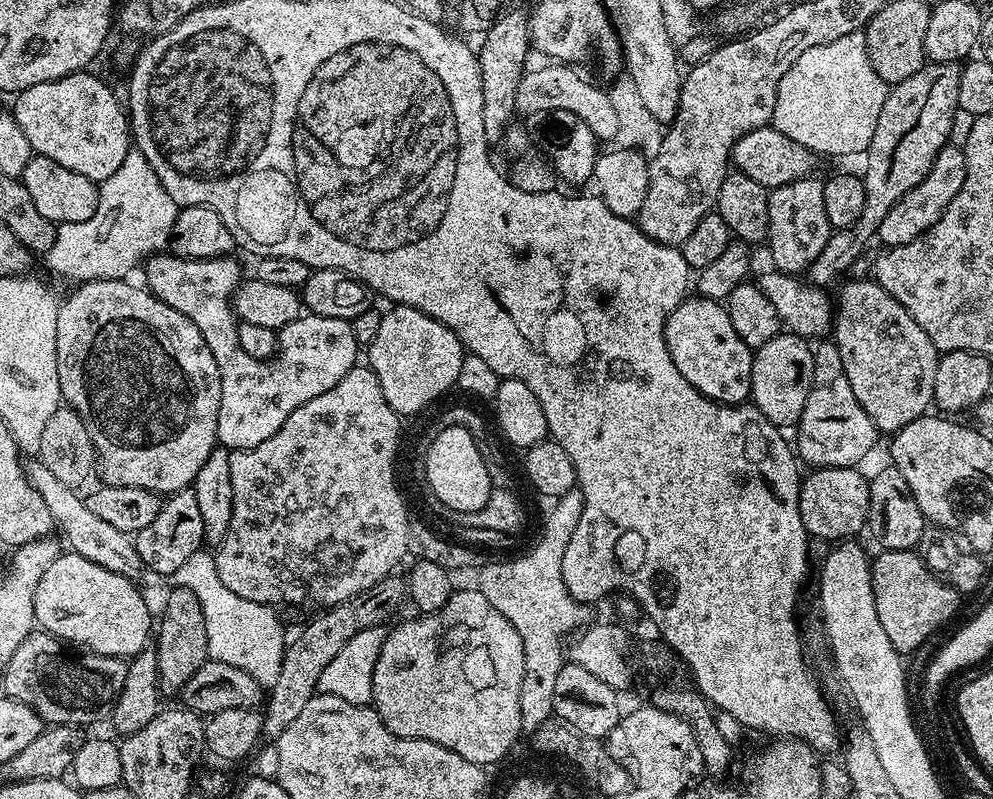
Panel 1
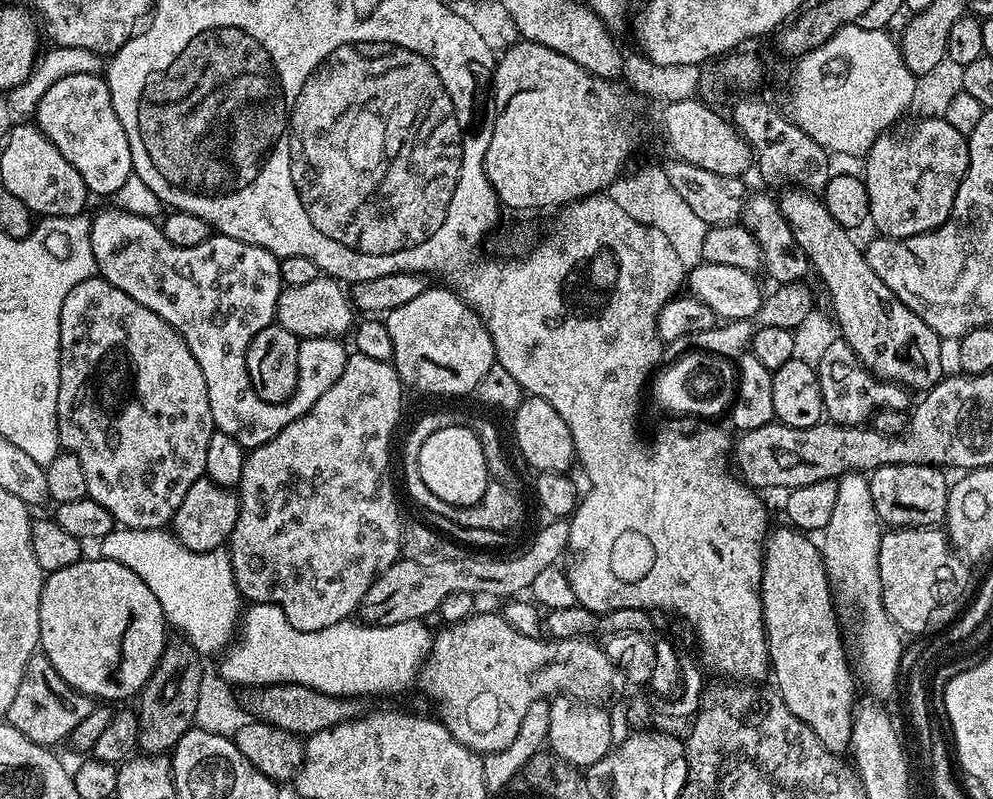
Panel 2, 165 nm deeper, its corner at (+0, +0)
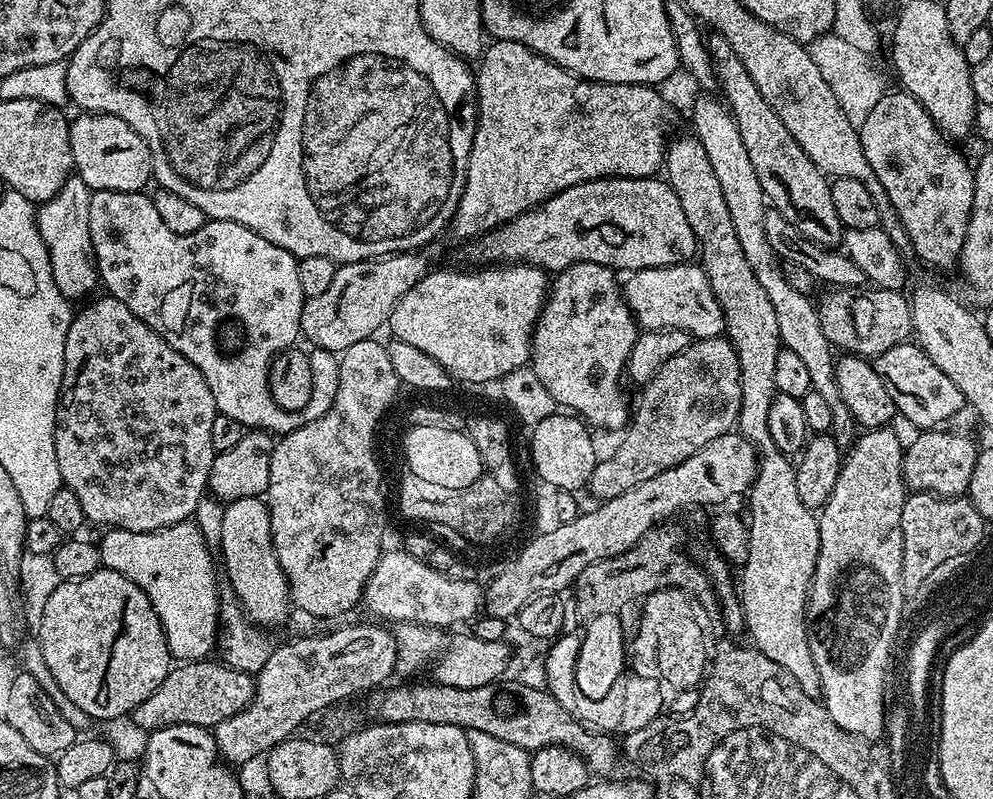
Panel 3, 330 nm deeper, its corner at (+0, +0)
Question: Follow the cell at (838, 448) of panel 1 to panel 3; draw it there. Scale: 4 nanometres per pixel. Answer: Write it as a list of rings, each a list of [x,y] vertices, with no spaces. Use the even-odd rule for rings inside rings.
[[[905,342],[899,344],[898,346],[894,346],[890,350],[886,350],[883,352],[881,356],[875,357],[874,360],[876,366],[876,372],[880,375],[881,378],[886,382],[886,390],[890,390],[890,398],[894,398],[894,406],[896,407],[897,413],[902,417],[905,416],[906,419],[909,420],[910,423],[913,424],[913,429],[916,430],[936,430],[941,426],[947,425],[944,424],[947,422],[951,416],[956,416],[960,411],[965,411],[966,401],[964,399],[964,395],[962,394],[962,390],[958,390],[958,386],[954,386],[954,381],[950,378],[946,378],[946,374],[942,374],[942,370],[938,370],[938,366],[934,366],[934,362],[930,362],[930,358],[924,353],[920,345],[915,342]]]

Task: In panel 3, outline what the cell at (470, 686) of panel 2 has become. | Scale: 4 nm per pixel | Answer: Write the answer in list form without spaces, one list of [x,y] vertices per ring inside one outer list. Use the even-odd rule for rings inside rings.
[[[561,634],[551,641],[549,648],[552,649],[549,650],[548,657],[543,657],[542,660],[547,680],[547,691],[551,692],[552,697],[571,716],[576,717],[581,724],[591,726],[605,734],[617,734],[616,732],[624,734],[641,729],[656,716],[661,715],[656,711],[656,692],[652,692],[652,696],[648,696],[648,700],[652,700],[652,704],[648,704],[648,700],[644,700],[644,696],[640,696],[640,692],[628,692],[628,700],[624,700],[624,692],[620,692],[620,708],[624,708],[624,712],[616,712],[616,708],[612,708],[612,712],[608,712],[605,704],[584,697],[575,684],[575,664],[579,656],[580,642],[581,637],[579,635],[567,636],[567,634]]]

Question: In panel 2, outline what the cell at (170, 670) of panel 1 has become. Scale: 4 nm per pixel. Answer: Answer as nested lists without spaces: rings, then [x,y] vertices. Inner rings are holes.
[[[188,642],[165,643],[164,653],[146,686],[138,693],[140,708],[140,729],[138,748],[149,756],[171,753],[172,747],[194,727],[195,711],[198,705],[199,683],[202,682],[202,664],[197,652]]]

